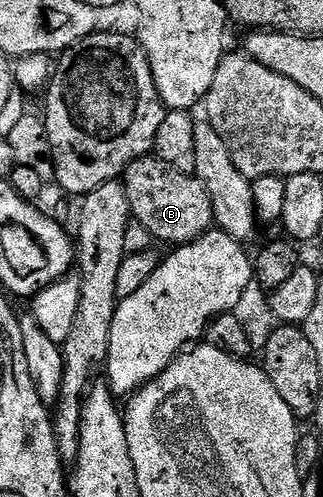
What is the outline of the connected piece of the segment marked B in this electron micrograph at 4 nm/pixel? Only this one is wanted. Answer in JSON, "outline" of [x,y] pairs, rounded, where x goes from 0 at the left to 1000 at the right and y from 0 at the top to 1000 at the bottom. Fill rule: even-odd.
{"outline":[[[467,310],[415,322],[390,336],[384,368],[412,441],[446,453],[480,485],[505,483],[523,495],[560,495],[653,465],[663,451],[656,398],[638,370],[610,352],[545,342]]]}

